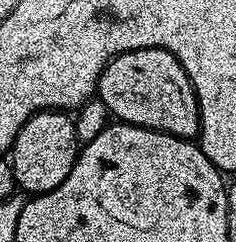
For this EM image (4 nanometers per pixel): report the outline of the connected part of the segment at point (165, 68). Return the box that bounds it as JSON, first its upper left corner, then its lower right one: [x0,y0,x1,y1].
[95,47,201,141]

